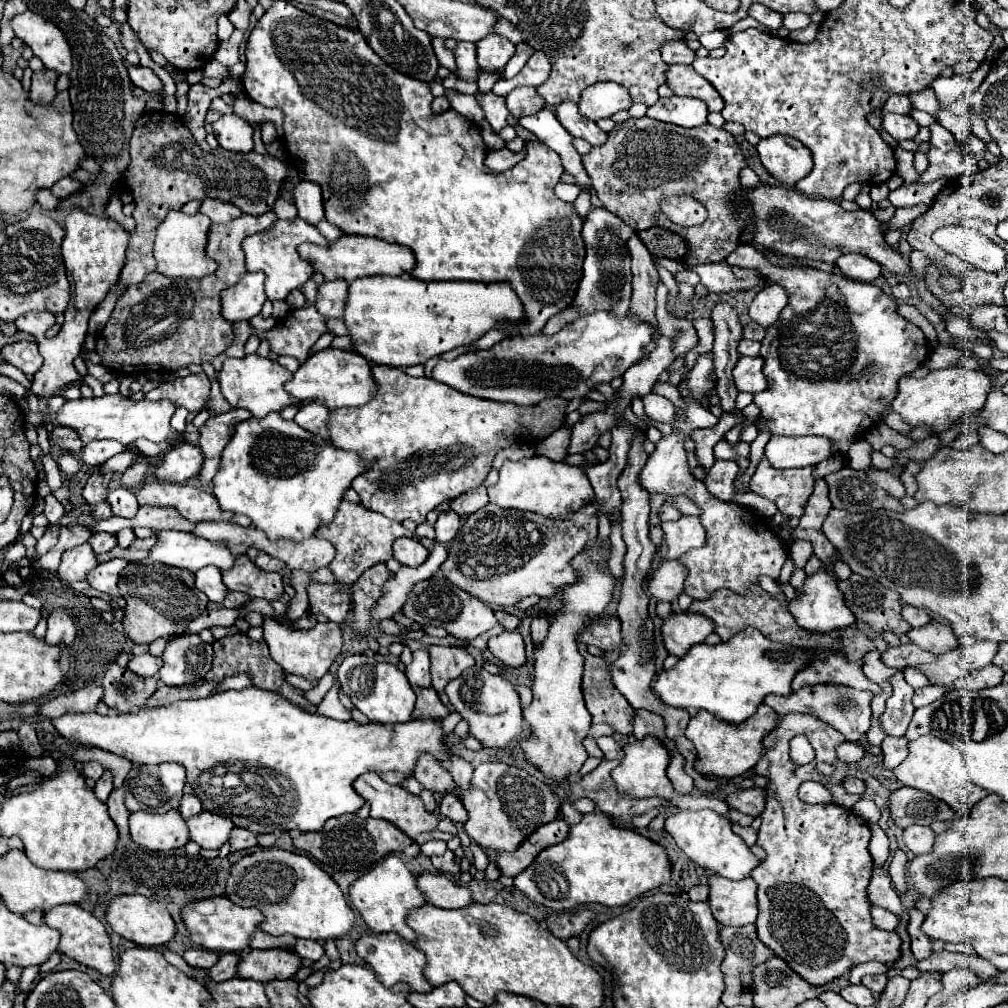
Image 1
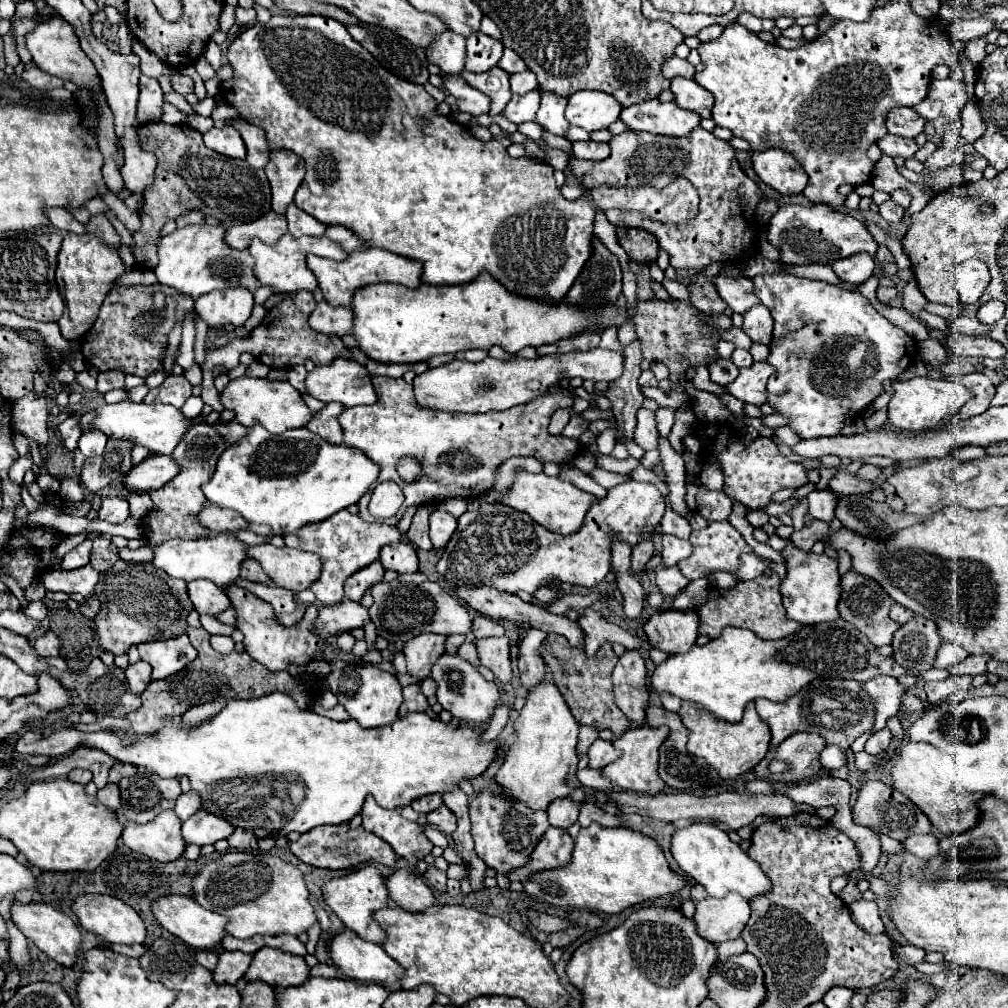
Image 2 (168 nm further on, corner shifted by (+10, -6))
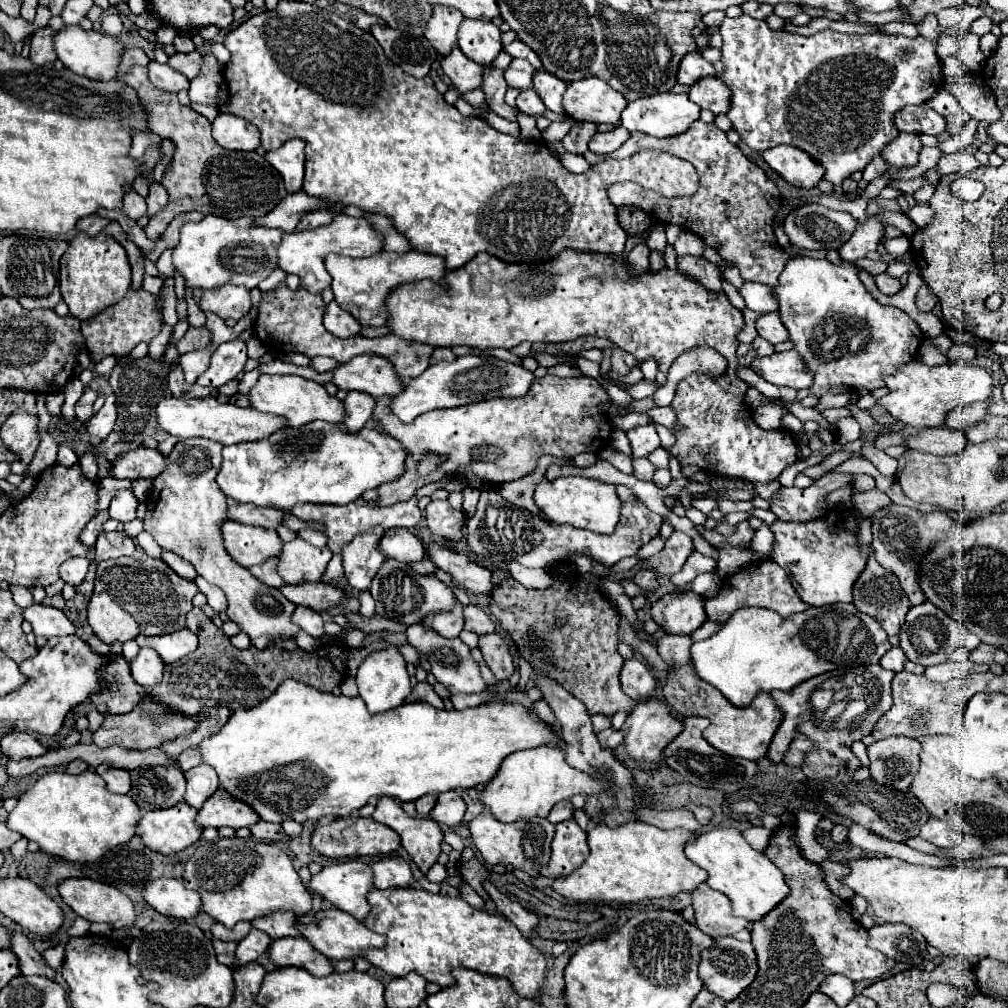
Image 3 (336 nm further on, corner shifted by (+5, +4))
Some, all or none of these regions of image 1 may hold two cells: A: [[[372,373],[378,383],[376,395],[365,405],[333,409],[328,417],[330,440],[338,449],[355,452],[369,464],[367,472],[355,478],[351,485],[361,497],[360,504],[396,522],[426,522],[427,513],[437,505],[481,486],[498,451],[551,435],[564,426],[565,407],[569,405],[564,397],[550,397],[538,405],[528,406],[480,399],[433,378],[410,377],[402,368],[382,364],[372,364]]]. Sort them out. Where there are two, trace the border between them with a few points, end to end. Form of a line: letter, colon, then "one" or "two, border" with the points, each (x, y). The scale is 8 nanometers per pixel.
A: one

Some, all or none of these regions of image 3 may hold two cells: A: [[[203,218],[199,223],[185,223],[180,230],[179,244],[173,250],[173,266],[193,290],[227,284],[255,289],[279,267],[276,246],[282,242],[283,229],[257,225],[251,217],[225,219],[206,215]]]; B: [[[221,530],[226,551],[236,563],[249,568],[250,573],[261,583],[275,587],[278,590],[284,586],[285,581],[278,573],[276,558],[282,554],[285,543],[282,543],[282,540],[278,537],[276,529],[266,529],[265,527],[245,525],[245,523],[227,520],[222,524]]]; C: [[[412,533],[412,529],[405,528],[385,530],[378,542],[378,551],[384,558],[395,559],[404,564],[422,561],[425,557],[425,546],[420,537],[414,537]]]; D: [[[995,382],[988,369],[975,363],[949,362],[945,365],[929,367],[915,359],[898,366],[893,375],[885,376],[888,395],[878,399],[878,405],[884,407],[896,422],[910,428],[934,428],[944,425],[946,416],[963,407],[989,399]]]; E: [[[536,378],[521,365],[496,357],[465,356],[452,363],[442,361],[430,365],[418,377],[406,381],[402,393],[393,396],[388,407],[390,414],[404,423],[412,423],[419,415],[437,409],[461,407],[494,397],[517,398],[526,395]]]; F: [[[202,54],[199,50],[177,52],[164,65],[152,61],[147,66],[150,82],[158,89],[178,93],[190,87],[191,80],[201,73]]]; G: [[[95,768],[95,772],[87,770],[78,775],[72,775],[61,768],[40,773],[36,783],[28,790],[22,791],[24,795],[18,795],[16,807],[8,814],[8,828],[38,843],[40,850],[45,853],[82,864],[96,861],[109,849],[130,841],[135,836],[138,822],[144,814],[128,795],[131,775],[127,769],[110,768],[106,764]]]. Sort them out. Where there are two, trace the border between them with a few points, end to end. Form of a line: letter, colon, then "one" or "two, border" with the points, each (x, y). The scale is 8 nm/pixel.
A: one
B: two, border (275, 559), (273, 557), (268, 558), (259, 564), (252, 564), (248, 567)
C: one
D: one
E: one
F: two, border (167, 65), (182, 72), (190, 80)
G: two, border (94, 772), (105, 782), (109, 790), (127, 794)

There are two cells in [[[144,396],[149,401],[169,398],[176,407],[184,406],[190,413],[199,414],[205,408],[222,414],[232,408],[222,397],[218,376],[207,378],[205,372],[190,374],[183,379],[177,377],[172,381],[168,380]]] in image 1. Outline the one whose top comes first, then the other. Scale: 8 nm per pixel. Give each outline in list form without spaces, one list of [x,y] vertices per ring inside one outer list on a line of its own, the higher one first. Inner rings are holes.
[[[205,372],[190,374],[185,378],[173,379],[158,385],[144,395],[149,401],[169,398],[176,407],[184,406],[190,413],[200,413],[210,399],[210,378]]]
[[[216,375],[216,377],[210,378],[210,399],[205,409],[222,414],[230,411],[231,408],[232,406],[229,405],[229,402],[222,397],[218,376]]]

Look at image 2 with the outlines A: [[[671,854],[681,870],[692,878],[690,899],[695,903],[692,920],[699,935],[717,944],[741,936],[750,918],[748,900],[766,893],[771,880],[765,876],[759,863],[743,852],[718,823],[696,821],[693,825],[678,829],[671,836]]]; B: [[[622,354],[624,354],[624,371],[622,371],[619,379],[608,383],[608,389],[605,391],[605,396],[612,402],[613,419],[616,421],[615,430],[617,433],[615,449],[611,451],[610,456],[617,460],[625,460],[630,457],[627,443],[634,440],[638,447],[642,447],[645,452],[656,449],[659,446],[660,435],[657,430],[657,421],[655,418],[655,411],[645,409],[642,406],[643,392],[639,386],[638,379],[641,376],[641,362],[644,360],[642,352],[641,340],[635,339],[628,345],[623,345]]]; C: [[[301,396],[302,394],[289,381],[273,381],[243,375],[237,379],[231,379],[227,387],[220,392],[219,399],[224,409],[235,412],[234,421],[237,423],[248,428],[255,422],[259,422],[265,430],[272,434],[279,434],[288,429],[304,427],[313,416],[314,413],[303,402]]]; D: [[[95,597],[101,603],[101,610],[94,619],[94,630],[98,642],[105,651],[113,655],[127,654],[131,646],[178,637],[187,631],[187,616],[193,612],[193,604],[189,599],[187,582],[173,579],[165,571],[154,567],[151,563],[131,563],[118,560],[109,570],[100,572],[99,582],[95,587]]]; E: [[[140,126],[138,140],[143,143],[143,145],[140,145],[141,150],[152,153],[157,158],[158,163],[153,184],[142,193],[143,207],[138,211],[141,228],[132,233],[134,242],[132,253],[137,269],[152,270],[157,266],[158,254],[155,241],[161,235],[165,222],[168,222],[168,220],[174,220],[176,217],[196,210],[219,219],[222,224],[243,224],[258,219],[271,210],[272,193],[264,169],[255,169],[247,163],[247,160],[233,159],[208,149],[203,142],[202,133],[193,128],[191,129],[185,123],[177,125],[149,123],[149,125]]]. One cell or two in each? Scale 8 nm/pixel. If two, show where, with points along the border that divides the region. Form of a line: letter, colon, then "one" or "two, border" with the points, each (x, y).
A: two, border (693, 883), (699, 883), (712, 896), (719, 897), (730, 891), (735, 891), (747, 900)
B: two, border (642, 406), (635, 413), (634, 439)
C: one
D: one
E: one

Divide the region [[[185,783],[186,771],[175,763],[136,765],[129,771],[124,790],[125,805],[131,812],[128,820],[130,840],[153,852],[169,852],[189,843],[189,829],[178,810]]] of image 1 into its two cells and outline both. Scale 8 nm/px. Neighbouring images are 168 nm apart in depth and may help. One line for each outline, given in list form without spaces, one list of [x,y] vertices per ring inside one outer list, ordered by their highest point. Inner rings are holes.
[[[179,764],[136,765],[125,778],[125,805],[131,813],[145,811],[145,813],[162,814],[170,809],[178,809],[180,801],[184,797],[185,783],[186,771]]]
[[[178,809],[162,814],[137,811],[128,820],[130,840],[153,852],[169,852],[184,848],[190,841],[186,820]]]

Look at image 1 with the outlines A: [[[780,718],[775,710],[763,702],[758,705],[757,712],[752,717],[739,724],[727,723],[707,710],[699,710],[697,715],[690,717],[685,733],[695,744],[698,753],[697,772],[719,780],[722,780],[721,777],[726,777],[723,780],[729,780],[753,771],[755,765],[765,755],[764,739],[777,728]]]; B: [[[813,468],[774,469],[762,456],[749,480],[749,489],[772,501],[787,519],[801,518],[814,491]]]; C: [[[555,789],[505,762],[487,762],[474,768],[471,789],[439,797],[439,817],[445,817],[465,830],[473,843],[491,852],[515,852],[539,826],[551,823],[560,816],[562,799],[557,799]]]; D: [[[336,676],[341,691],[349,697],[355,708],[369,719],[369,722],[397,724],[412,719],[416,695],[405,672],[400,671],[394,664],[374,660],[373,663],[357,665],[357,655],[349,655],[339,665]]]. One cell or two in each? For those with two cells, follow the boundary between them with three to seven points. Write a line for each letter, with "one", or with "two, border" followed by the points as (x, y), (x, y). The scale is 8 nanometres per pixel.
A: one
B: one
C: two, border (456, 794), (468, 816), (467, 820), (460, 825)
D: one

